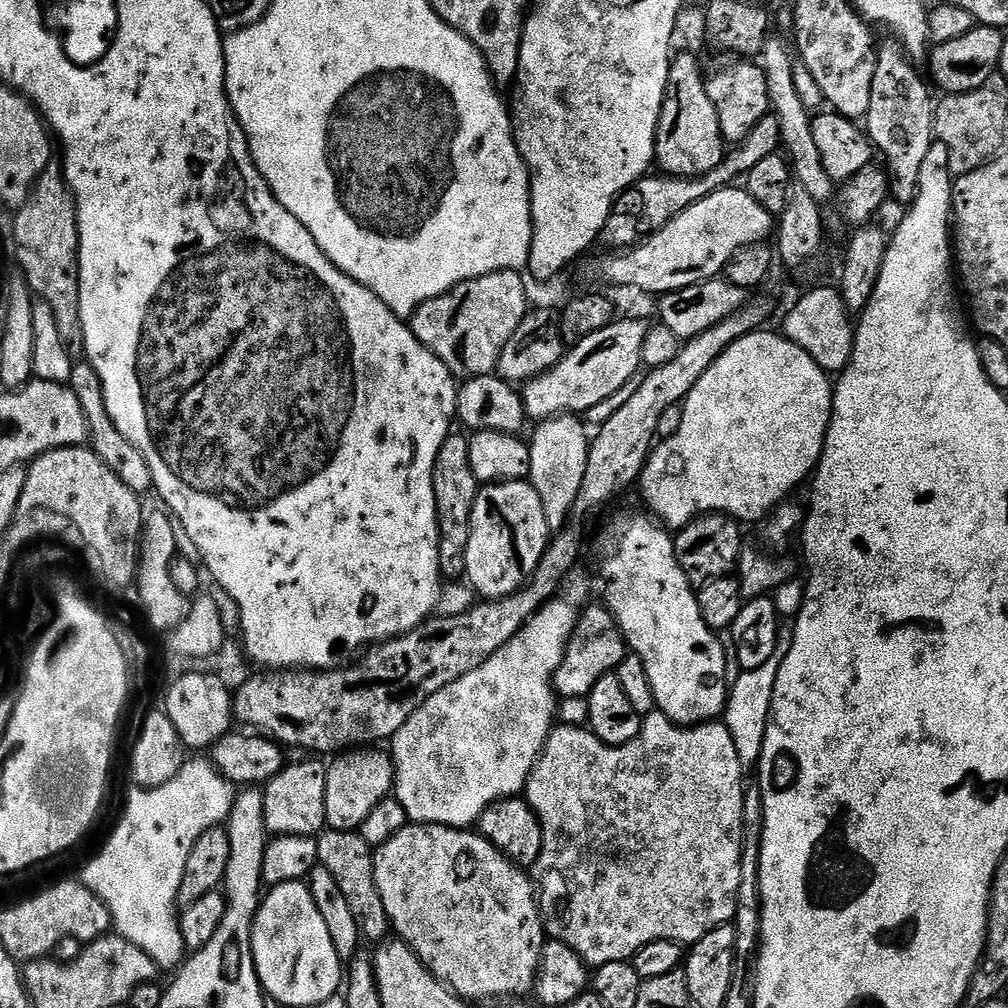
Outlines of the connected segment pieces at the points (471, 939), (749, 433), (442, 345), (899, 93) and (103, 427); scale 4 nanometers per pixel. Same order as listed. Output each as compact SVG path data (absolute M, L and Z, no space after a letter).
M410 822L390 842L374 852L374 882L378 894L382 894L383 915L388 916L397 937L411 948L413 954L433 972L442 983L448 985L457 996L465 1001L488 1000L491 996L524 996L536 986L536 975L540 972L540 955L546 943L544 918L538 903L538 888L533 877L523 868L517 868L486 837L476 830L448 828L444 824L418 824Z
M768 331L752 332L746 338L734 342L734 346L730 346L730 350L726 350L726 354L722 354L722 358L718 358L718 362L714 362L714 366L710 366L710 370L706 370L706 374L702 374L702 378L698 378L698 386L694 386L694 390L690 390L688 397L682 401L682 423L678 425L678 430L672 436L663 437L653 447L652 455L648 457L644 472L638 481L638 489L640 488L640 496L644 499L645 506L649 508L645 509L663 527L669 530L679 530L686 527L697 516L709 514L731 516L737 522L763 521L768 513L773 512L779 504L785 503L791 497L788 495L804 479L805 483L815 473L816 465L820 463L820 455L824 449L832 417L834 384L829 373L823 372L818 366L818 362L814 362L814 358L810 358L810 354L806 354L806 350L802 350L802 346L798 346L779 331L776 331L777 333Z
M502 270L467 280L450 289L446 294L418 306L418 310L410 317L410 327L413 334L422 342L426 350L435 356L452 371L457 378L471 378L474 376L490 376L495 373L498 358L502 358L502 350L506 342L522 326L524 317L530 311L528 304L528 288L524 285L525 277L520 272Z
M888 38L877 47L870 110L862 121L873 149L884 155L882 164L888 174L891 199L903 206L911 205L918 194L918 174L934 142L934 96L928 93L929 81L925 77L924 81L915 67L919 68L895 39Z
M87 362L73 363L70 387L74 390L74 394L78 394L78 402L82 402L82 410L86 414L86 422L88 423L88 439L92 451L98 454L98 458L102 458L102 462L106 462L106 466L110 466L110 470L114 470L114 474L118 474L118 478L122 478L122 482L126 486L130 486L130 490L134 490L138 494L151 493L153 487L150 466L146 466L146 458L142 458L142 450L138 450L138 446L131 444L120 433L118 426L114 426L114 422L106 410L106 398L102 390L102 382L98 378L94 366Z

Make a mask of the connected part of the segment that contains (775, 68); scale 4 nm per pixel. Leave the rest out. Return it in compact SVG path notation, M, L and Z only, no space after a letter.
M770 38L760 51L758 63L766 74L766 86L772 103L771 111L780 127L780 142L792 169L795 183L802 190L806 190L806 194L810 194L810 198L814 198L820 205L827 205L827 200L829 203L834 196L834 181L830 178L830 174L826 174L826 166L822 166L822 156L818 154L818 146L814 142L812 116L809 109L802 106L802 98L798 98L798 89L794 86L797 61L794 59L789 41L787 44L784 40Z

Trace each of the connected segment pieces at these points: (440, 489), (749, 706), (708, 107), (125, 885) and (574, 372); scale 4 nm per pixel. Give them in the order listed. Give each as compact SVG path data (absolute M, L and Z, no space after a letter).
M449 434L445 438L442 450L438 450L438 458L434 466L434 494L440 531L438 558L441 577L448 582L459 581L466 570L466 546L470 542L470 522L478 491L474 470L470 470L469 437L456 435Z
M781 625L778 642L775 644L774 654L770 654L767 662L762 662L758 670L741 671L740 677L731 681L728 690L728 704L724 707L722 723L730 730L730 738L734 738L734 747L738 750L738 762L742 762L745 770L752 770L760 763L762 746L768 729L768 719L772 713L772 699L774 698L774 682L778 682L778 670L786 656L794 646L793 627Z
M690 53L673 55L664 105L656 127L655 167L665 176L691 178L710 174L710 170L724 161L725 155L726 141L718 122L718 110L714 102L710 102L710 94L706 94L706 72Z
M185 759L182 770L166 782L166 786L157 788L131 789L128 805L112 832L112 837L104 844L104 849L84 868L82 883L91 890L110 910L112 928L115 935L126 938L138 946L156 963L157 969L179 969L186 959L186 949L180 933L178 919L178 890L182 886L182 874L186 874L186 858L190 858L190 850L194 850L194 842L206 834L206 830L219 828L232 813L238 792L220 771L212 764L211 759Z
M617 318L610 326L598 330L598 334L590 334L590 338L571 345L550 371L523 385L525 417L539 422L561 414L585 414L606 403L615 392L623 393L637 379L636 371L641 371L642 342L646 342L648 329L649 325L640 320Z

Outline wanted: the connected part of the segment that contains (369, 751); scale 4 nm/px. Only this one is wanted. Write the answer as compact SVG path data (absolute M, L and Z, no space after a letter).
M355 748L333 760L327 767L325 825L336 832L357 831L374 806L391 795L396 768L391 755L382 748Z

